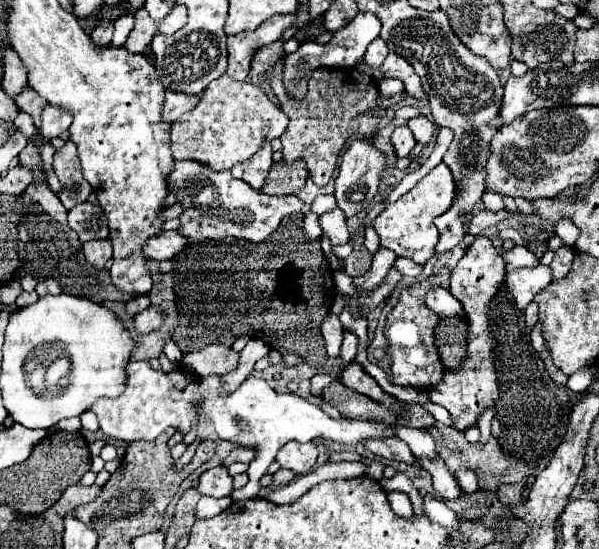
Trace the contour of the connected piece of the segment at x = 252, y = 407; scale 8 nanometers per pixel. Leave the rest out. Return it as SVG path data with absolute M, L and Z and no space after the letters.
M130 362L128 364L128 386L120 398L102 398L94 404L92 412L98 416L100 430L106 436L134 442L134 440L154 440L168 426L188 432L194 422L208 416L214 422L214 428L222 440L230 440L242 446L258 448L256 460L248 468L248 483L232 492L232 500L250 500L260 492L260 478L268 472L268 466L274 462L278 448L290 440L308 442L314 438L324 438L340 444L362 444L366 438L392 438L396 436L392 428L378 420L334 420L318 406L294 394L278 394L260 378L246 378L246 382L230 396L222 396L220 376L200 378L188 372L176 370L170 374L154 370L148 362Z

